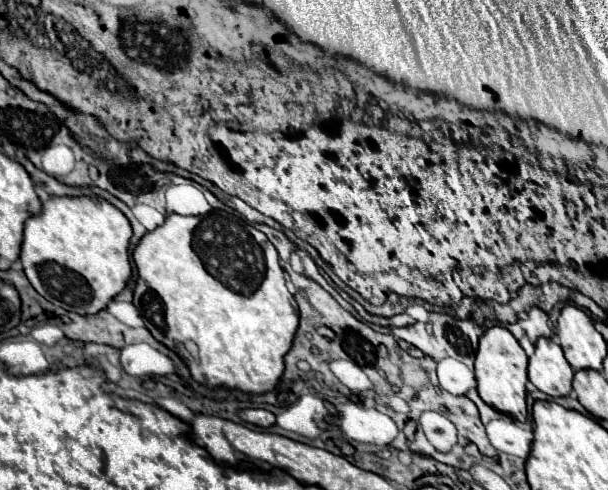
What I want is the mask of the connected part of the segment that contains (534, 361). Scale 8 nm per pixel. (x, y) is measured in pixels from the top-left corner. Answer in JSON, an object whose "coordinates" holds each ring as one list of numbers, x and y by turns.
{"coordinates":[[539,338,535,352,529,356,529,380,551,398,571,392,573,368,563,356,563,350,551,338]]}

